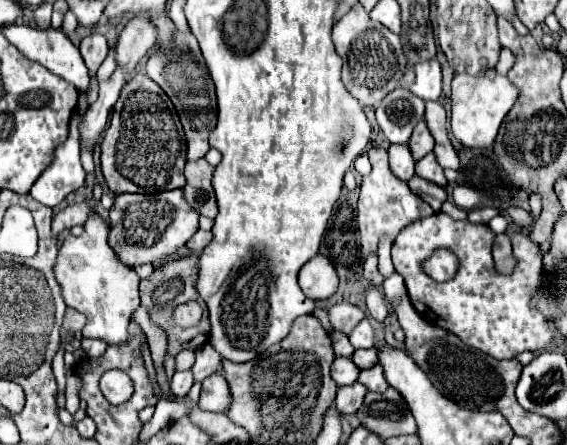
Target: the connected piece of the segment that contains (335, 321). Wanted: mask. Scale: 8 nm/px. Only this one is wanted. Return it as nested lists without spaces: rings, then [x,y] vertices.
[[[339,303],[339,305],[333,305],[329,309],[329,321],[331,321],[331,327],[335,331],[341,331],[345,335],[349,335],[353,331],[353,327],[365,317],[365,313],[355,307],[355,305],[349,305],[349,303]]]

